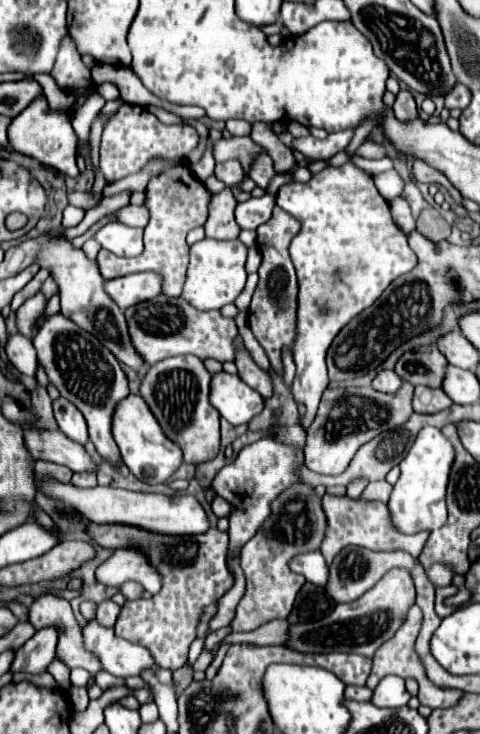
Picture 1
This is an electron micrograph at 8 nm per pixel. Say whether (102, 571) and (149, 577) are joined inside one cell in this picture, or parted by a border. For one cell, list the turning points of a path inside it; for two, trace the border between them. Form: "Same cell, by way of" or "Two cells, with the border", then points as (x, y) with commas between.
Same cell, by way of (126, 571)

